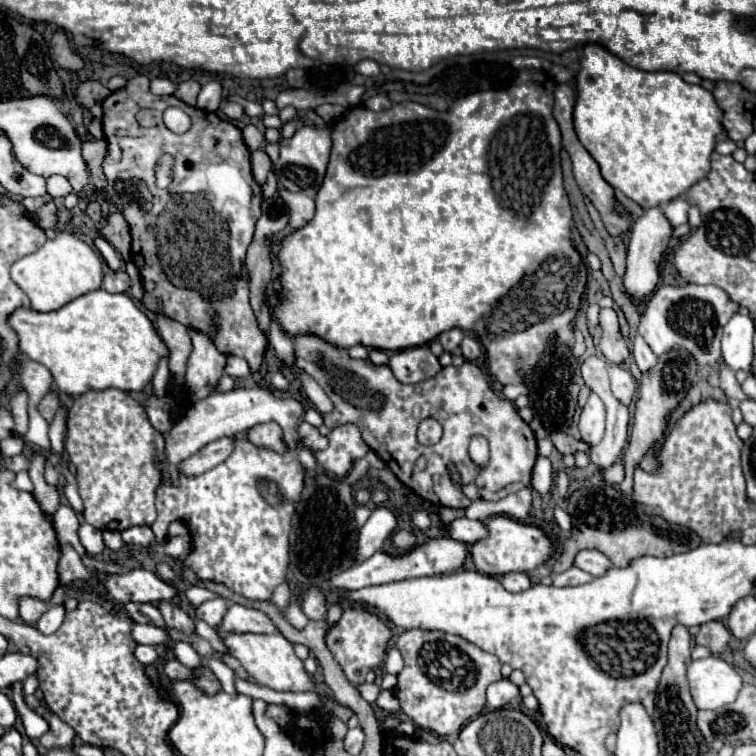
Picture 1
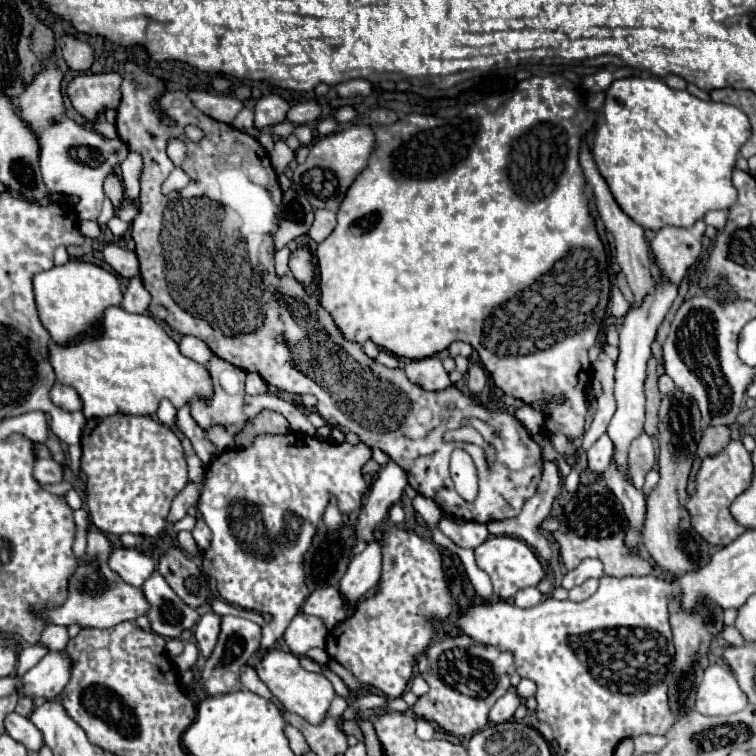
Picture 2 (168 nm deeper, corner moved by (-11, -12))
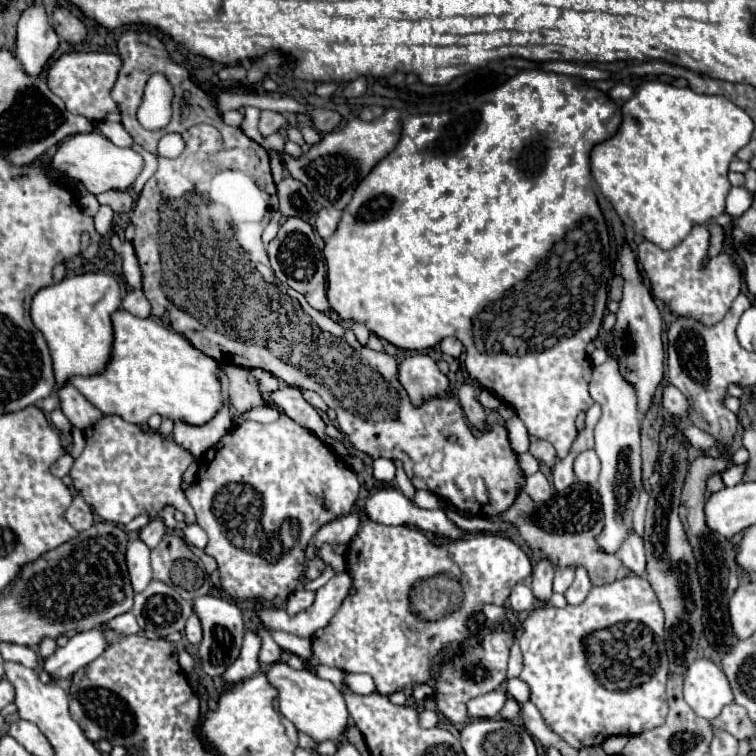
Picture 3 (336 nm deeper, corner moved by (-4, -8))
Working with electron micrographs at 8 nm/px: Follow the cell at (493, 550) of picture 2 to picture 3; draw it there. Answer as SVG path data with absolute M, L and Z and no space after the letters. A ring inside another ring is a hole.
M366 520L356 534L356 538L350 542L346 552L346 566L354 578L354 588L342 602L336 616L330 620L326 628L320 628L312 636L312 658L308 664L314 668L314 664L322 662L346 672L364 672L370 674L376 682L376 692L380 694L394 694L396 690L402 690L410 684L428 682L430 680L430 662L440 650L456 650L468 636L466 620L472 616L474 610L482 610L486 602L504 606L510 590L528 578L532 574L532 564L524 550L514 544L512 540L498 536L498 534L474 534L466 536L462 540L450 542L446 546L434 546L418 528L412 526L384 526L376 524L372 520ZM438 574L448 574L452 580L458 580L462 584L462 600L456 610L450 614L438 618L438 620L426 620L420 614L412 610L410 602L410 590L416 582L434 578Z

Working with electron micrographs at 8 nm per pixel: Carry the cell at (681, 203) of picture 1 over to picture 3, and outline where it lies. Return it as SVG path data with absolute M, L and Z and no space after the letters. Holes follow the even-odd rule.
M694 226L674 250L662 250L660 246L644 240L636 248L636 256L646 280L650 282L652 294L664 300L676 316L692 316L704 324L716 324L724 318L730 304L740 294L740 272L726 254L710 258L708 266L702 268L702 258L708 250L708 238L710 234L706 226Z

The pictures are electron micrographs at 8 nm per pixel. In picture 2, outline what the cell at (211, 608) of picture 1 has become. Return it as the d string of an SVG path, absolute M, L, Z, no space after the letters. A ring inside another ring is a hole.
M205 614L201 616L197 628L195 628L195 640L197 640L197 646L201 650L201 654L207 658L213 648L215 648L215 640L219 636L219 616L217 614Z

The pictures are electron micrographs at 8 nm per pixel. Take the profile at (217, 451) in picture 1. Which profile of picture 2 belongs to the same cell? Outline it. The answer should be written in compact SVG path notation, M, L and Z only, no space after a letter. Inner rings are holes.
M189 482L187 488L175 496L175 500L173 500L173 504L171 504L171 510L169 510L169 516L167 516L169 522L173 522L173 524L179 522L179 520L187 514L187 510L197 504L201 486L203 486L203 484L191 484L191 482Z

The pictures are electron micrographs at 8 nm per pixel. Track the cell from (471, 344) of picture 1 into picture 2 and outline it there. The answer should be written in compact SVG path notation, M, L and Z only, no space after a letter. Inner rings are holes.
M471 362L471 364L469 364L469 372L467 372L469 394L471 394L471 396L479 396L481 390L485 388L485 382L487 382L487 378L485 378L485 372L483 372L481 364L479 364L479 362Z

